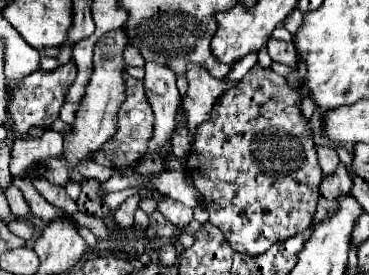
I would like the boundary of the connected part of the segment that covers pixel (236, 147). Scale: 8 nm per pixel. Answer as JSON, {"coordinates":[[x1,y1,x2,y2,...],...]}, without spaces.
{"coordinates":[[254,67,234,89,228,89,214,105,212,117,200,125,196,129,196,137,192,141,192,151,190,157,186,161,186,173,192,179,194,187,198,189,200,197,202,197,202,207,210,213,210,223,216,225,218,229,222,229,224,237,230,241,232,249,238,249,238,253,250,253,250,255,258,255,264,253,266,249,270,249,272,245,276,245,278,241,286,241,302,231,306,231,312,225,314,213,316,213,316,205,318,205,318,187,322,181,322,169,318,165,318,157,316,157,316,149,314,149,314,141,312,141,312,129,308,125,308,119,302,115,302,107,300,107,300,97,298,93,294,93,294,89,290,89,290,85,286,85,286,79,276,75,272,69,262,69,262,67]]}

